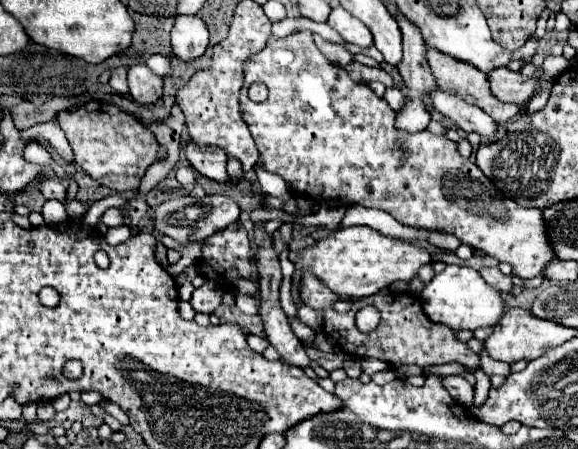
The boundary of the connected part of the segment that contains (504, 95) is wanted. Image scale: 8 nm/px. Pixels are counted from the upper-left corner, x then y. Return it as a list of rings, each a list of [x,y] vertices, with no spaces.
[[[508,67],[494,69],[488,75],[488,81],[490,81],[494,95],[498,95],[498,99],[510,101],[516,105],[528,103],[532,99],[532,95],[536,93],[536,87],[540,83],[538,77],[524,77],[522,73],[510,71]]]

